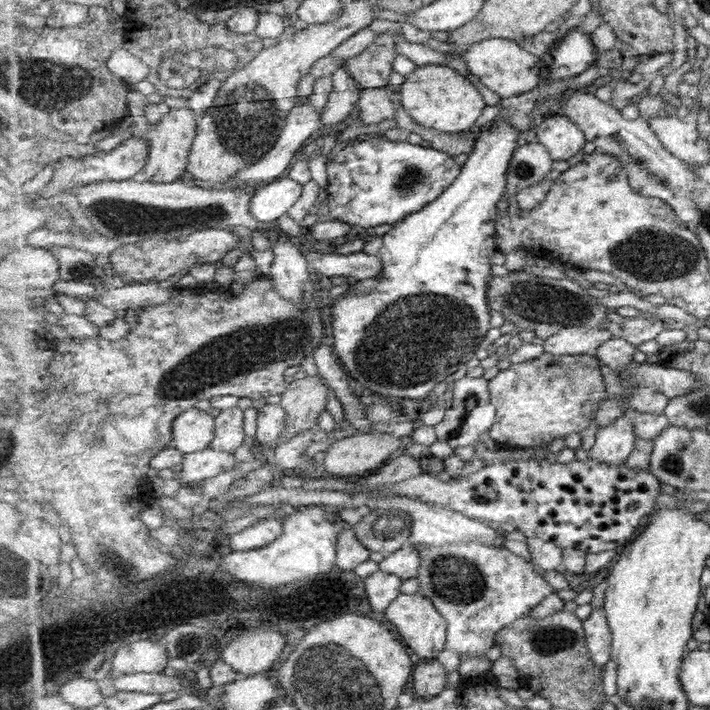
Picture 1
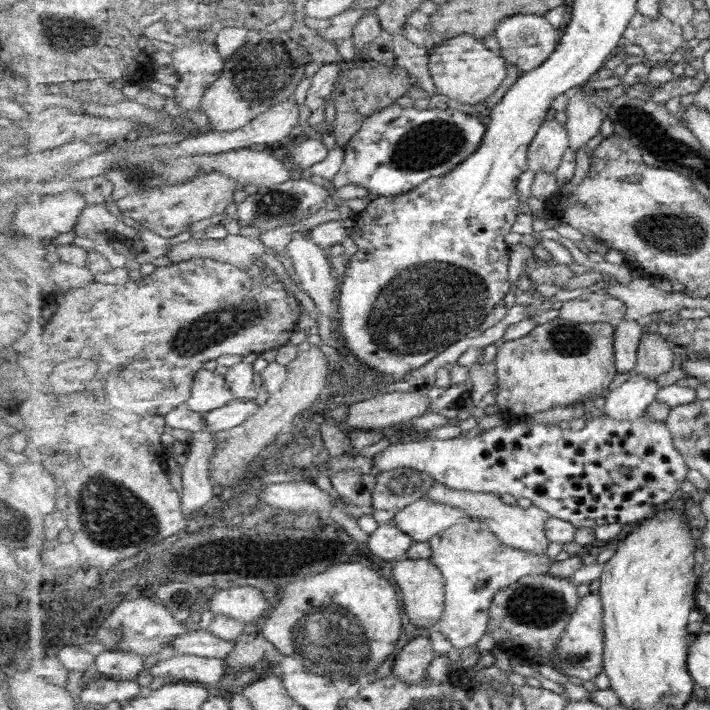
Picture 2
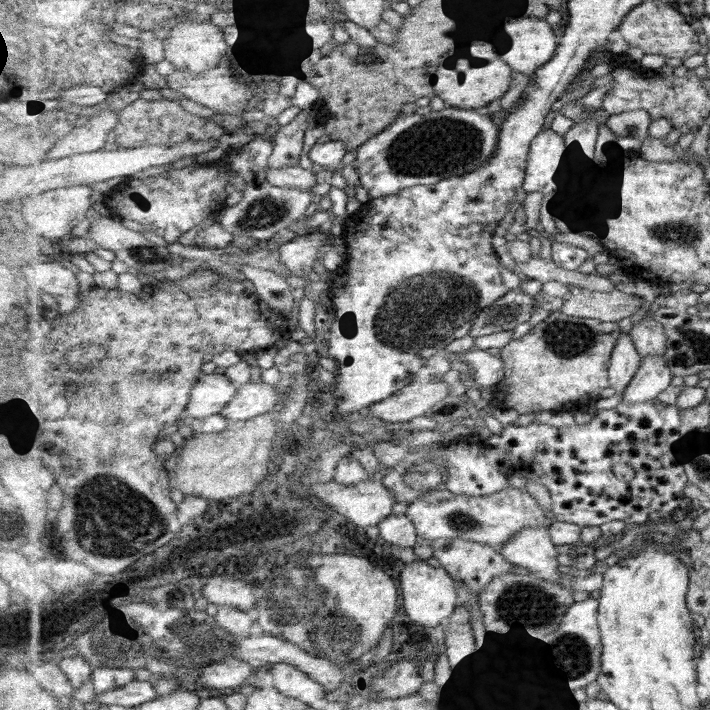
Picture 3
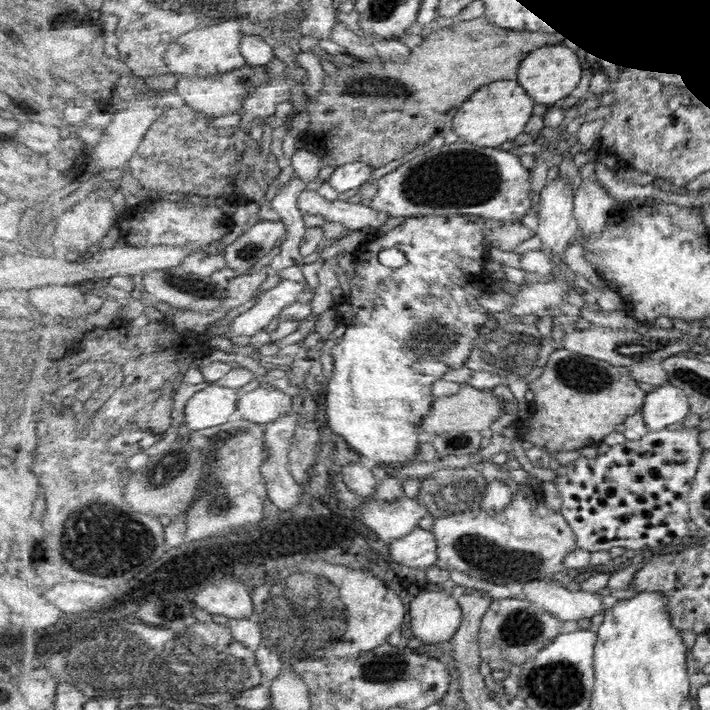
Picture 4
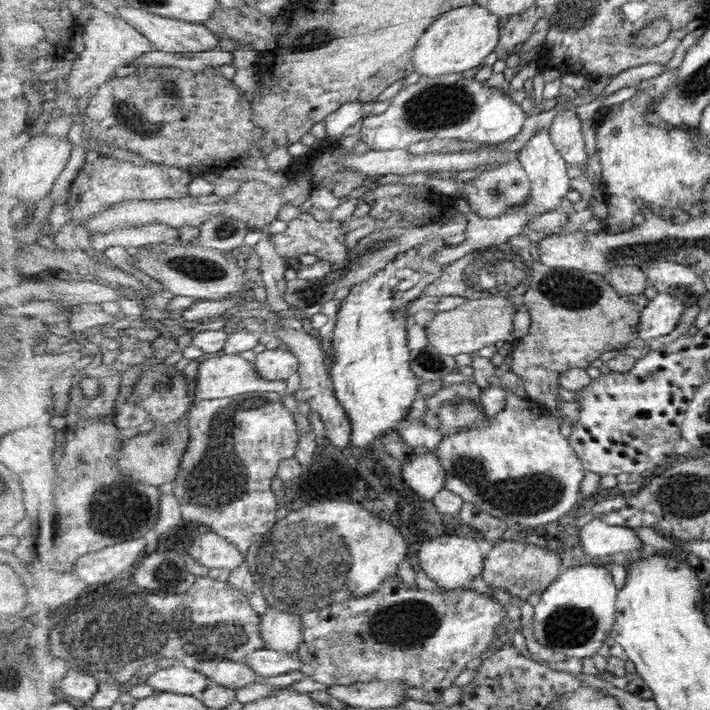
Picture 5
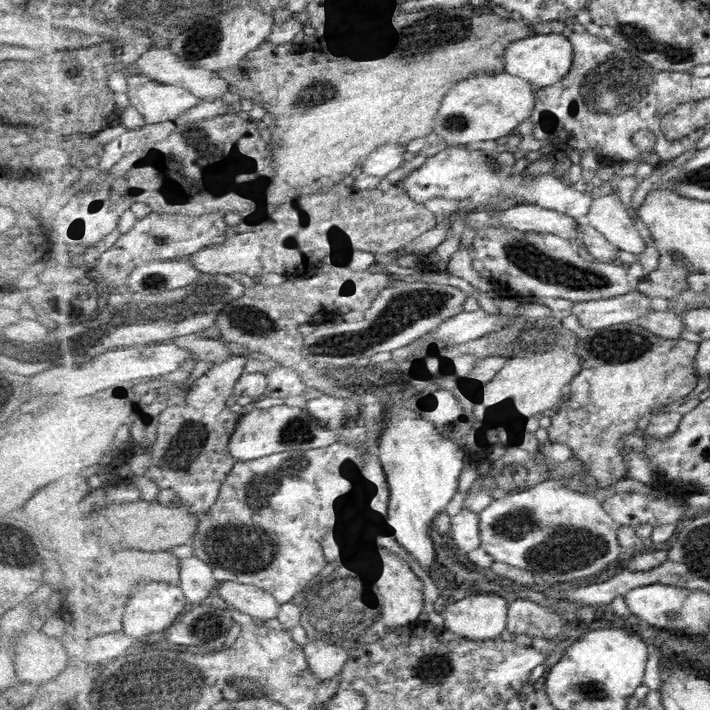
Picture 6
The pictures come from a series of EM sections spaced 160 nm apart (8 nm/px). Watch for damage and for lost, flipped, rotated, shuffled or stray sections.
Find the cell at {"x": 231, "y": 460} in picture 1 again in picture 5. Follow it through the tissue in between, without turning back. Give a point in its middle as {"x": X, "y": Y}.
{"x": 277, "y": 366}

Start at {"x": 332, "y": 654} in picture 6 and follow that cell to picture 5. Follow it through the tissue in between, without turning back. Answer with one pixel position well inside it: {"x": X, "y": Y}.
{"x": 281, "y": 630}

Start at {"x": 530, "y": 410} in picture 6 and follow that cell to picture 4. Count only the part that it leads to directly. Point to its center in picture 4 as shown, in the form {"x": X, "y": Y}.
{"x": 478, "y": 408}

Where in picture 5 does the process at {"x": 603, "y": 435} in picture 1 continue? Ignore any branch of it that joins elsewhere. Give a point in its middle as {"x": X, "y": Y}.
{"x": 660, "y": 319}

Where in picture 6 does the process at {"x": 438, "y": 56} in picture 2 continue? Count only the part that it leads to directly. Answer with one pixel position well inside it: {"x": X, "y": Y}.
{"x": 484, "y": 108}

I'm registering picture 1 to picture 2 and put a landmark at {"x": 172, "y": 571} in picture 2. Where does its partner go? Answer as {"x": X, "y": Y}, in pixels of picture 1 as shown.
{"x": 172, "y": 616}

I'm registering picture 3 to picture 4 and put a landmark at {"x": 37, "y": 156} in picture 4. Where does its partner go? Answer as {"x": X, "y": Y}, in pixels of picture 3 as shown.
{"x": 19, "y": 133}

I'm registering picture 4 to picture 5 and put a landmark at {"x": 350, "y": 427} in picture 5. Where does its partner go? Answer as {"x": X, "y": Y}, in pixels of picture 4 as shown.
{"x": 360, "y": 482}

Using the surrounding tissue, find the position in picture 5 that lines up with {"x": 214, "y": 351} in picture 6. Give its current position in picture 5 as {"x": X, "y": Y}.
{"x": 173, "y": 306}

